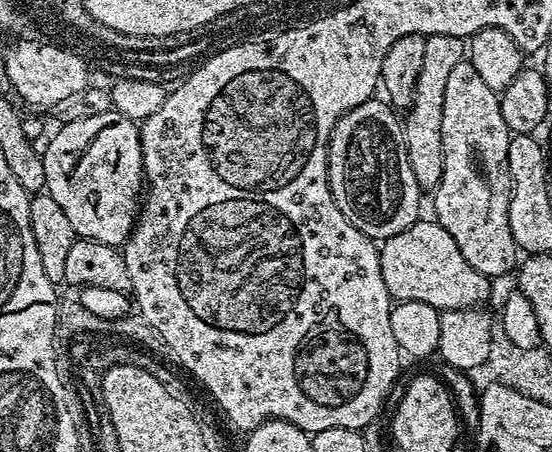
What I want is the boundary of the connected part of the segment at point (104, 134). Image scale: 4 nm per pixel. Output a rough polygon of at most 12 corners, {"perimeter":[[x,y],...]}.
{"perimeter":[[62,122],[44,190],[83,239],[120,248],[143,202],[138,124]]}

